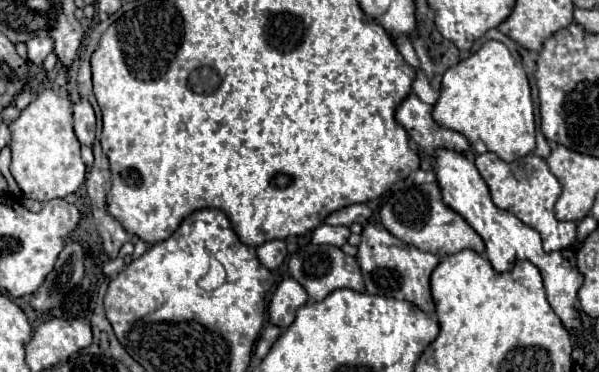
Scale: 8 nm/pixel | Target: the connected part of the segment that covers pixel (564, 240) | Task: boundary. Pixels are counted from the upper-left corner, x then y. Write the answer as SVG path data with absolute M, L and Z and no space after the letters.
M485 152L485 154L477 156L475 166L477 166L479 174L483 176L483 180L487 182L493 202L499 208L515 214L527 226L535 228L541 234L543 248L547 252L569 248L577 240L577 222L561 222L555 218L553 206L555 206L557 198L561 196L561 184L551 174L551 170L543 158L539 158L535 154L527 154L525 158L519 158L511 164L507 164L497 154Z

